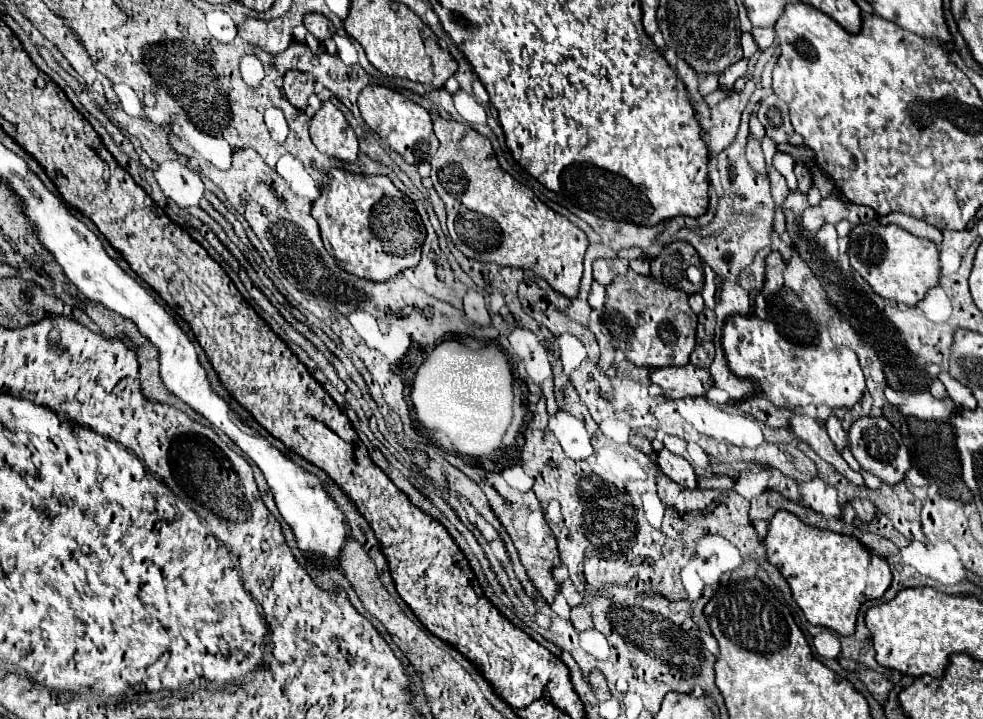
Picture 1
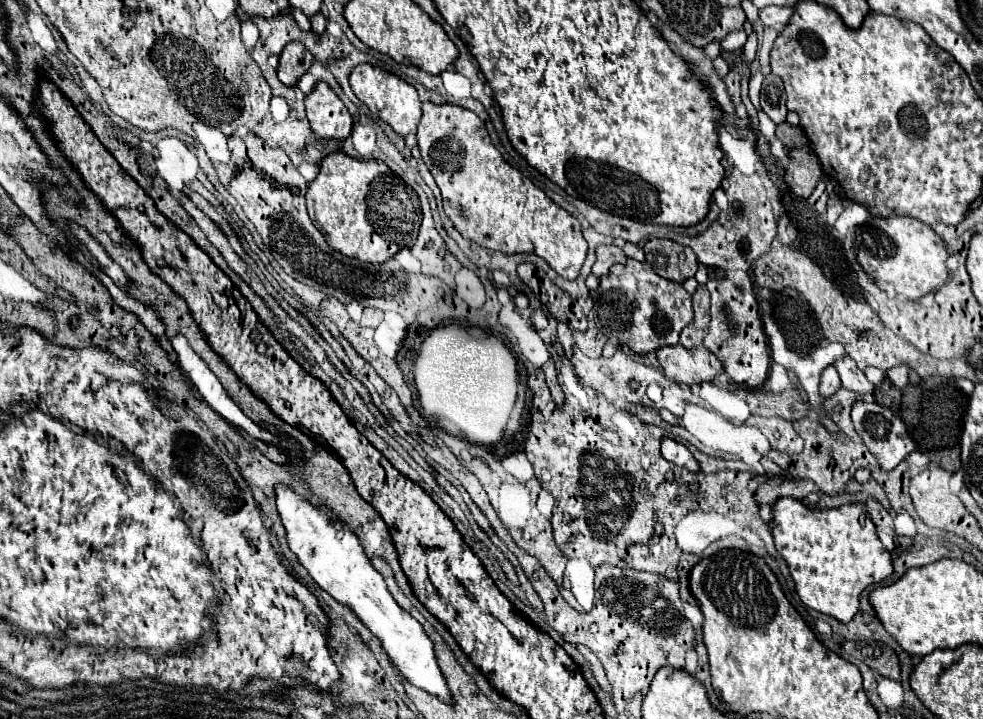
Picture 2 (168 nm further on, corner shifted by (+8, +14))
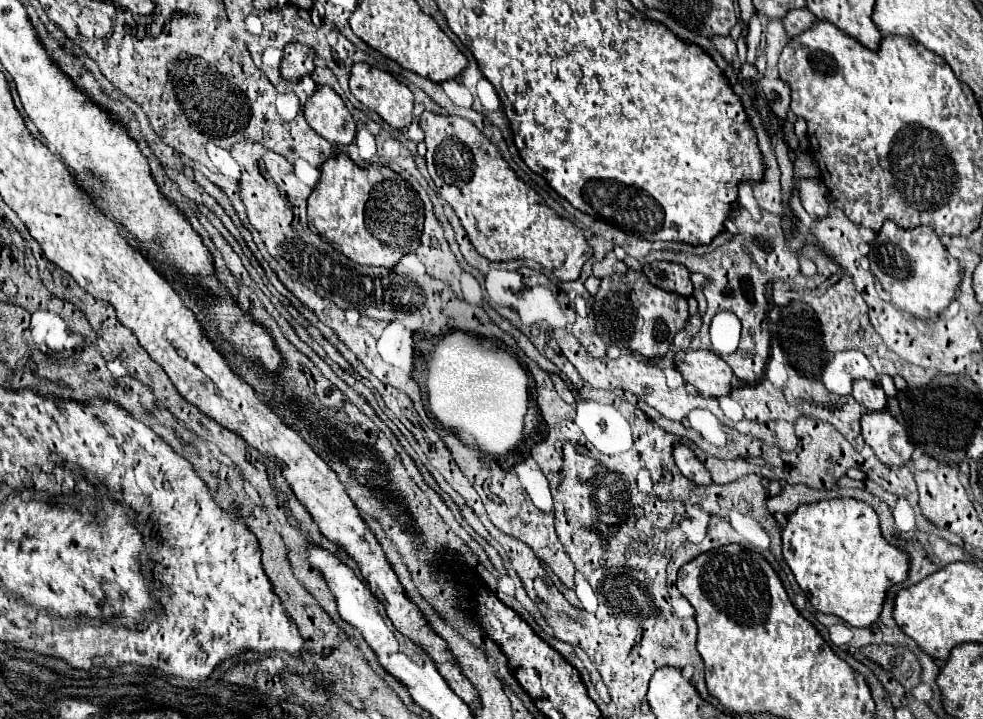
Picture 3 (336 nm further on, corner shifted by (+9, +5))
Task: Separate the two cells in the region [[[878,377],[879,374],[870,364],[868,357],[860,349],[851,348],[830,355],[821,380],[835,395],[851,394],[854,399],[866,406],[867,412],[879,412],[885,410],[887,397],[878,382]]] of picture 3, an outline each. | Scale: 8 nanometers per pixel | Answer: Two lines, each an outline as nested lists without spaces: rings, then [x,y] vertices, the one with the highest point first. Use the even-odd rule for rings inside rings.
[[[851,348],[830,355],[821,380],[830,392],[834,392],[835,395],[847,396],[852,394],[853,381],[863,378],[867,381],[875,381],[878,380],[878,377],[879,374],[870,364],[868,357],[860,349]]]
[[[857,379],[853,381],[852,397],[866,406],[867,412],[879,412],[885,410],[887,397],[878,380],[867,381]]]

